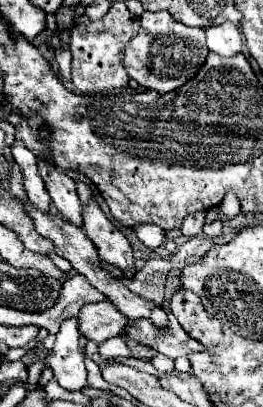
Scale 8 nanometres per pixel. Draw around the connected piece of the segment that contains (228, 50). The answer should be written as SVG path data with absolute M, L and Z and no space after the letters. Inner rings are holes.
M223 22L221 26L211 26L207 32L207 46L211 52L219 56L235 56L243 50L243 40L239 28L231 22Z

